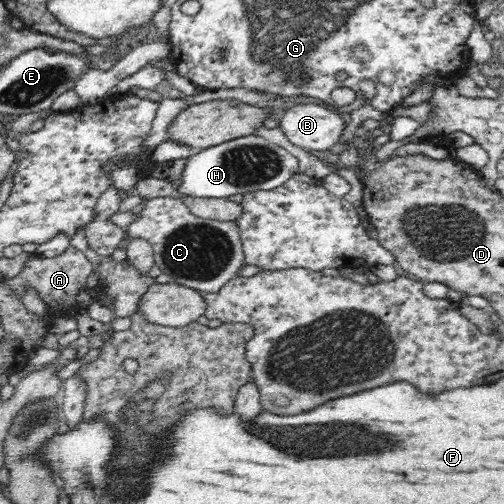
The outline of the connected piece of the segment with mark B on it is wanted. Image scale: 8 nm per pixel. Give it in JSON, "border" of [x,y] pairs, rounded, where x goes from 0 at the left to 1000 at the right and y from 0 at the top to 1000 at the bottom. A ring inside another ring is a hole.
{"border":[[[607,204],[567,214],[556,234],[554,250],[583,290],[613,302],[615,298],[655,298],[675,290],[679,284],[677,262],[687,244],[659,210],[639,212],[623,204]]]}

